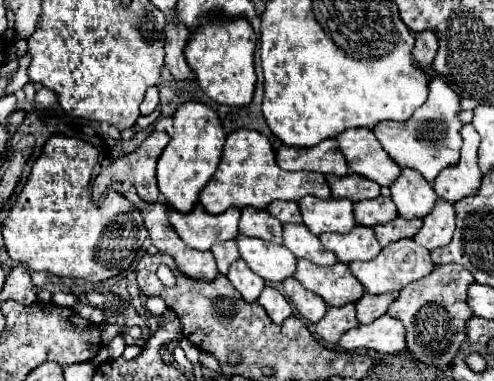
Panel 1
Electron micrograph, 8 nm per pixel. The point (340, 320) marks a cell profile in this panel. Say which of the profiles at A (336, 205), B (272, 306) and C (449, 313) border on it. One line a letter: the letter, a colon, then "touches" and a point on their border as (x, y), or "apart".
A: apart
B: apart
C: apart

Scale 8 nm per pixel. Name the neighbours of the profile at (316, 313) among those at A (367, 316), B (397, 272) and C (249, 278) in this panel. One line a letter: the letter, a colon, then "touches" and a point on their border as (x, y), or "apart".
A: apart
B: apart
C: apart

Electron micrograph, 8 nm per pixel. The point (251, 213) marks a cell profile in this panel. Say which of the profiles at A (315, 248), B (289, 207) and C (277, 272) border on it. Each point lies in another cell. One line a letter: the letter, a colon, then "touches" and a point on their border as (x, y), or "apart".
A: touches (281, 234)
B: touches (273, 216)
C: touches (260, 238)

